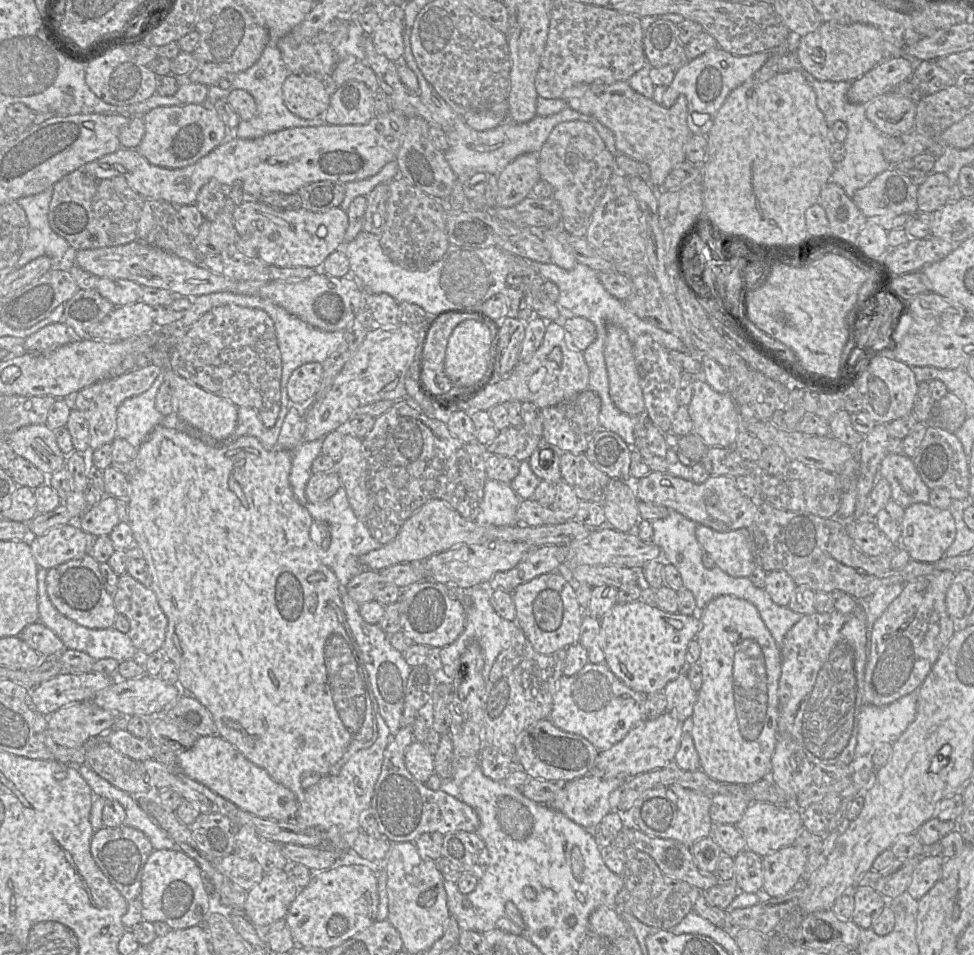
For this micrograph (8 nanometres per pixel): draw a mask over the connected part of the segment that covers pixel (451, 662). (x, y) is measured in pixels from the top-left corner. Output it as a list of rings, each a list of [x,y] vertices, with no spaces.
[[[473,586],[467,590],[470,597],[470,606],[466,607],[466,624],[462,634],[451,644],[440,649],[440,658],[444,674],[453,679],[457,673],[460,656],[471,642],[477,642],[482,649],[484,657],[483,677],[485,683],[498,655],[506,649],[515,636],[518,625],[515,621],[505,620],[497,614],[490,602],[491,591],[486,586]]]

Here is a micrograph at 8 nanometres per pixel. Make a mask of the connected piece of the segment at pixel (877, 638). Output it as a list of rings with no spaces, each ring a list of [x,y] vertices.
[[[949,570],[936,571],[907,583],[900,595],[874,622],[869,635],[867,661],[863,684],[862,704],[883,707],[899,698],[915,692],[923,683],[942,650],[958,629],[946,608],[946,593],[955,573]]]

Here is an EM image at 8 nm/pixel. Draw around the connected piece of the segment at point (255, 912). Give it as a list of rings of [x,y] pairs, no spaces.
[[[288,869],[267,873],[258,884],[247,891],[245,916],[256,928],[267,929],[286,917],[300,890]]]

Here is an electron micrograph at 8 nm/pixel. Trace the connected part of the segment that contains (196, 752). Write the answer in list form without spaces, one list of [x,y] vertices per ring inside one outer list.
[[[200,736],[190,749],[177,755],[179,768],[186,776],[207,786],[240,809],[265,819],[293,821],[298,811],[295,794],[275,781],[266,770],[249,761],[221,736]]]

